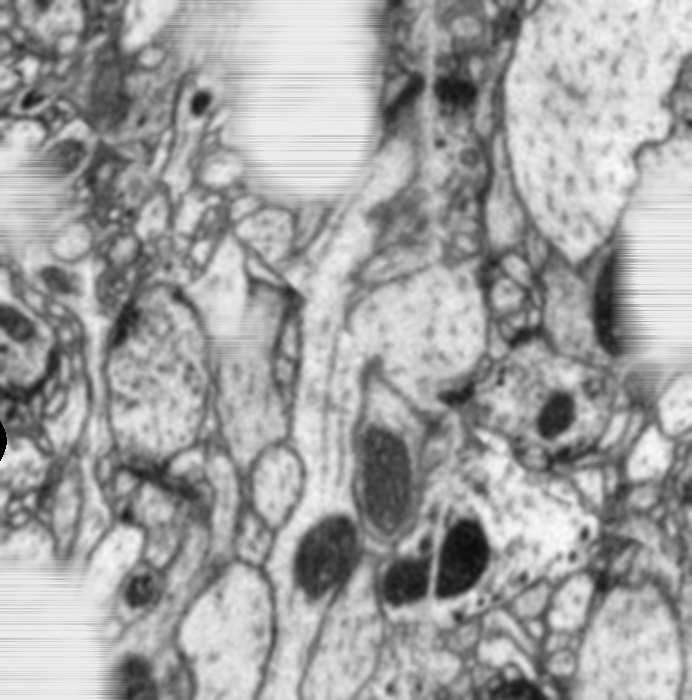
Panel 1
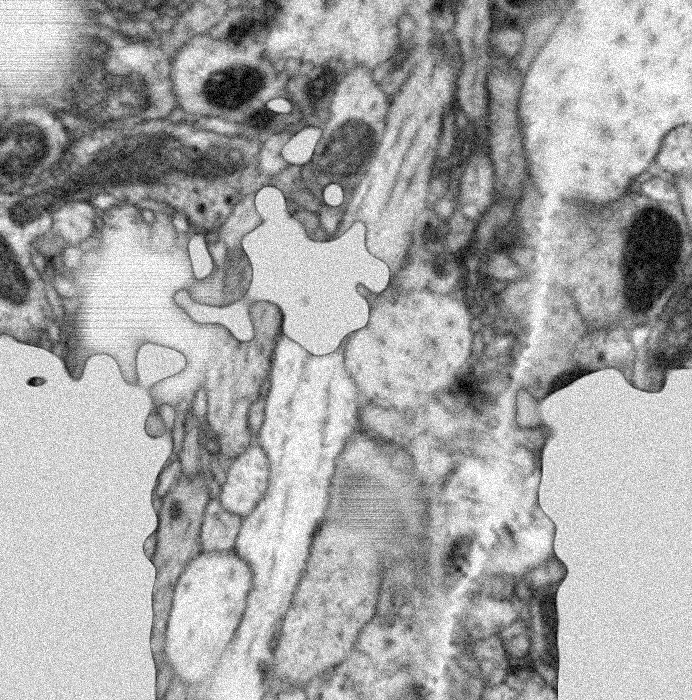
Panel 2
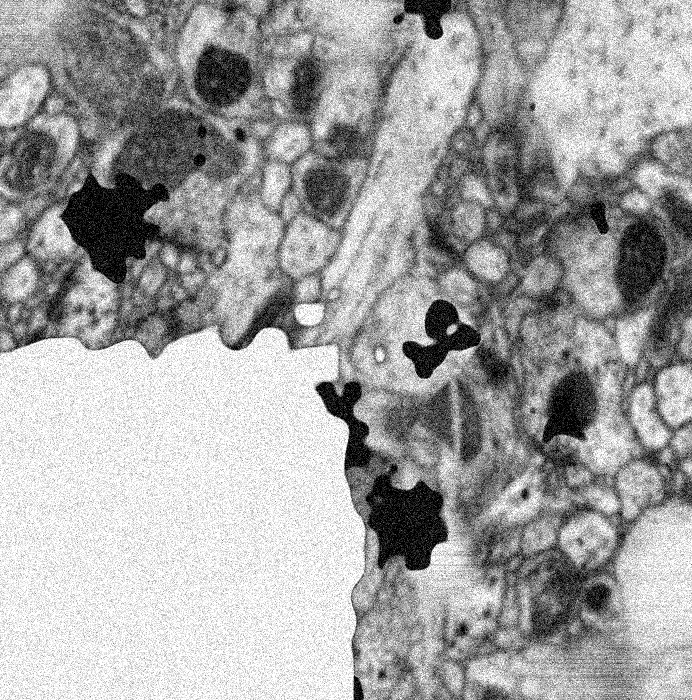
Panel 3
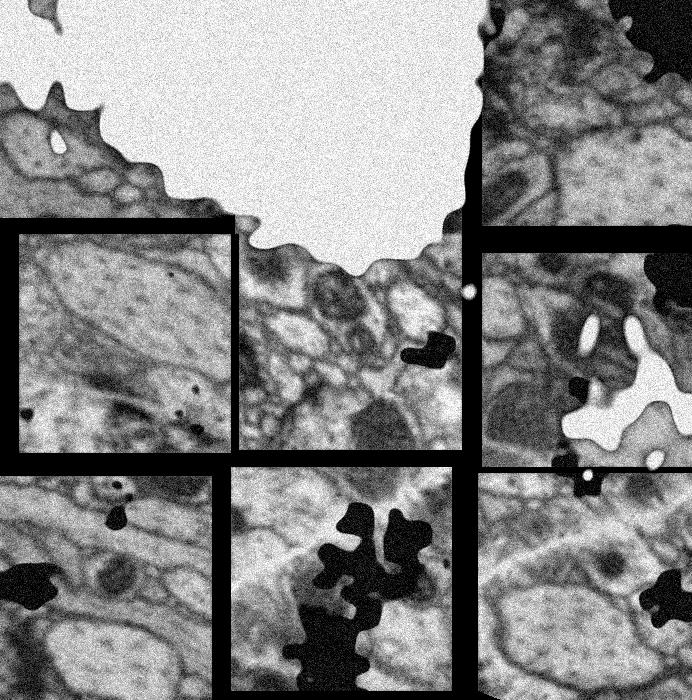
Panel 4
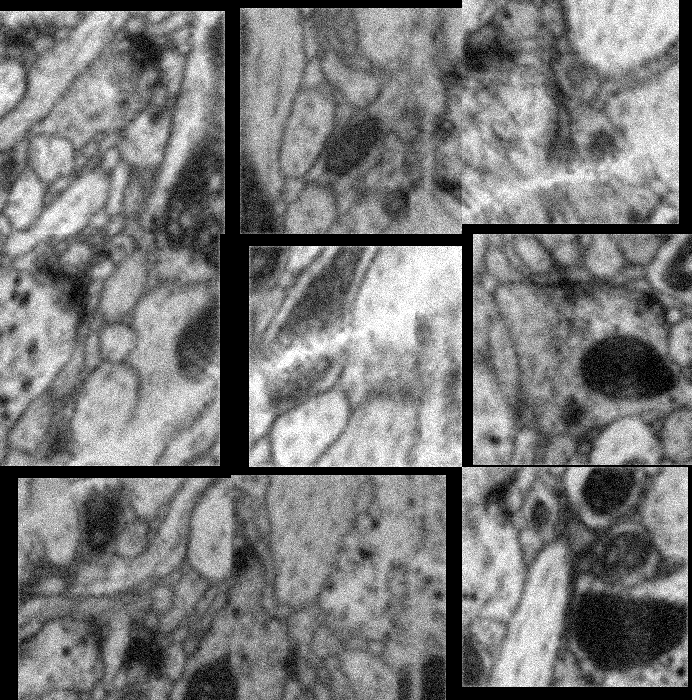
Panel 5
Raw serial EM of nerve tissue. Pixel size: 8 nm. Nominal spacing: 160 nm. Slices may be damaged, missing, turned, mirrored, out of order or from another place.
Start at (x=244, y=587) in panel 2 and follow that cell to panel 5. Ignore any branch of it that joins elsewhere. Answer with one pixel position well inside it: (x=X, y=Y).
(x=227, y=515)

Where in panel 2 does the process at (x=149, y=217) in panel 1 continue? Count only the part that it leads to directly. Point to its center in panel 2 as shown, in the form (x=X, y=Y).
(x=164, y=236)

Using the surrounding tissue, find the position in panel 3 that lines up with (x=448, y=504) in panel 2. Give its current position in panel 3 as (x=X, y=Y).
(x=463, y=490)

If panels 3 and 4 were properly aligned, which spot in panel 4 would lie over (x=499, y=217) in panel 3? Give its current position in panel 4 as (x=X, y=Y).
(x=523, y=56)

